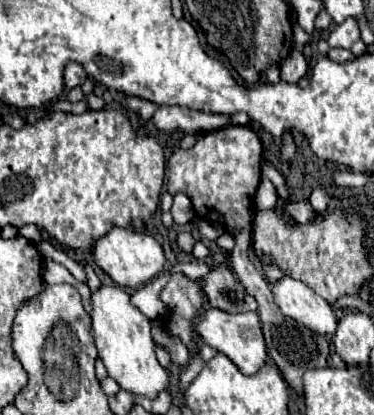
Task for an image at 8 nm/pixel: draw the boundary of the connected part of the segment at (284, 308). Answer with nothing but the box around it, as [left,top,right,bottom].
[273,278,337,336]

